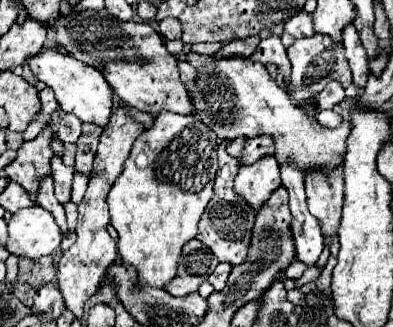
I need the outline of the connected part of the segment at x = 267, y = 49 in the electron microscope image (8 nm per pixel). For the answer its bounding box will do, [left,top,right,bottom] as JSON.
[249,35,291,83]

